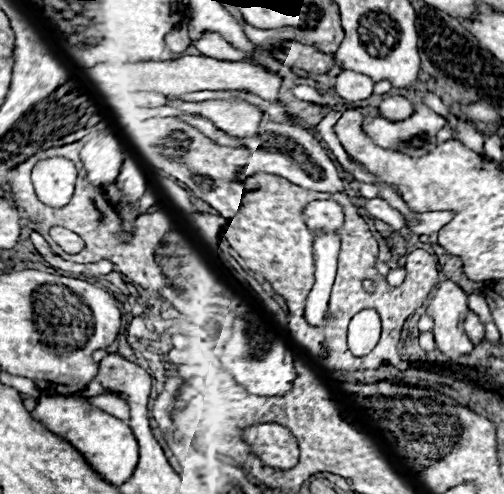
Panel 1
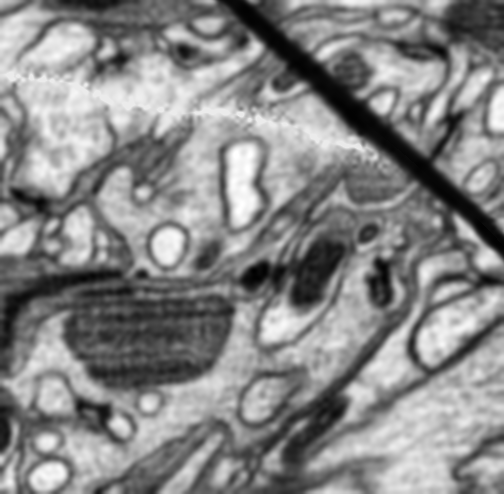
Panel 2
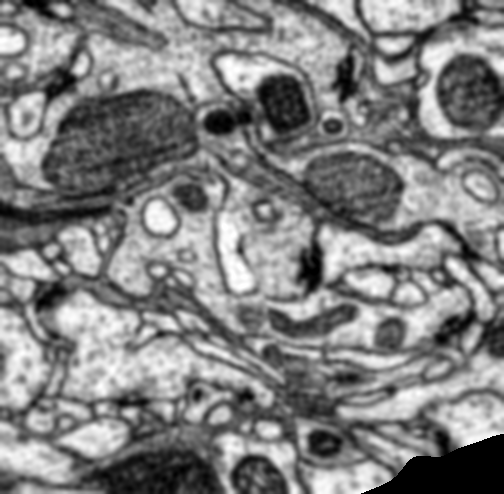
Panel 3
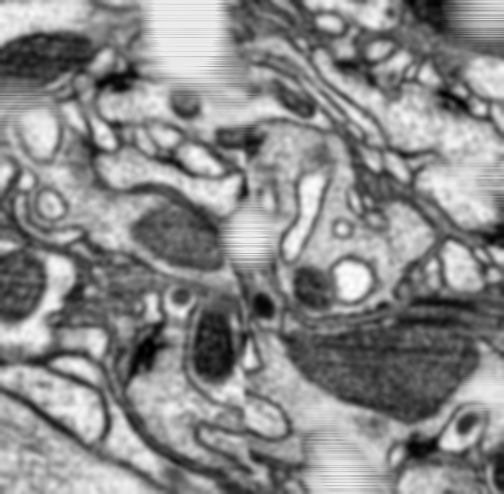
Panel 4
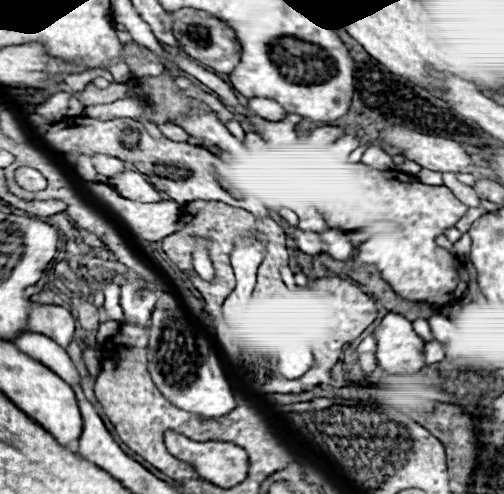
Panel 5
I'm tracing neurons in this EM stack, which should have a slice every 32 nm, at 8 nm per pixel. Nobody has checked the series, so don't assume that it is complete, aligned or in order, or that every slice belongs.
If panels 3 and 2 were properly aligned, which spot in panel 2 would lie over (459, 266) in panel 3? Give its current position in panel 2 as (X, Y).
(441, 108)

